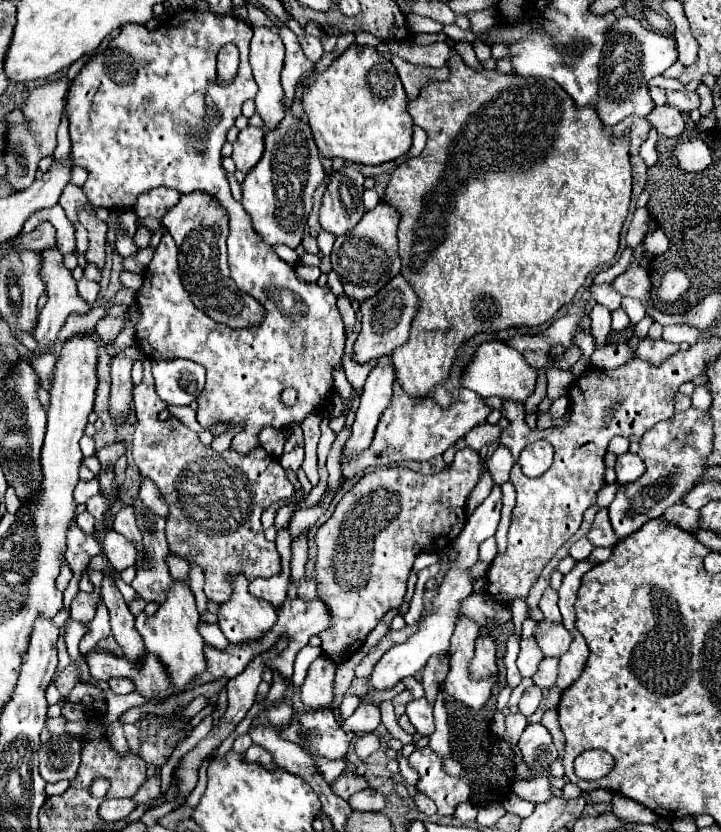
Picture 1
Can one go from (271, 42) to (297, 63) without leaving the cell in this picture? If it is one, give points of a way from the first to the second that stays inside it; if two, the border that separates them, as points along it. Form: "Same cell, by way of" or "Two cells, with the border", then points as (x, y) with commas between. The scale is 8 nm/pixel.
Two cells, with the border (275, 27), (285, 44), (284, 67), (280, 78), (281, 85), (284, 91), (284, 96)

